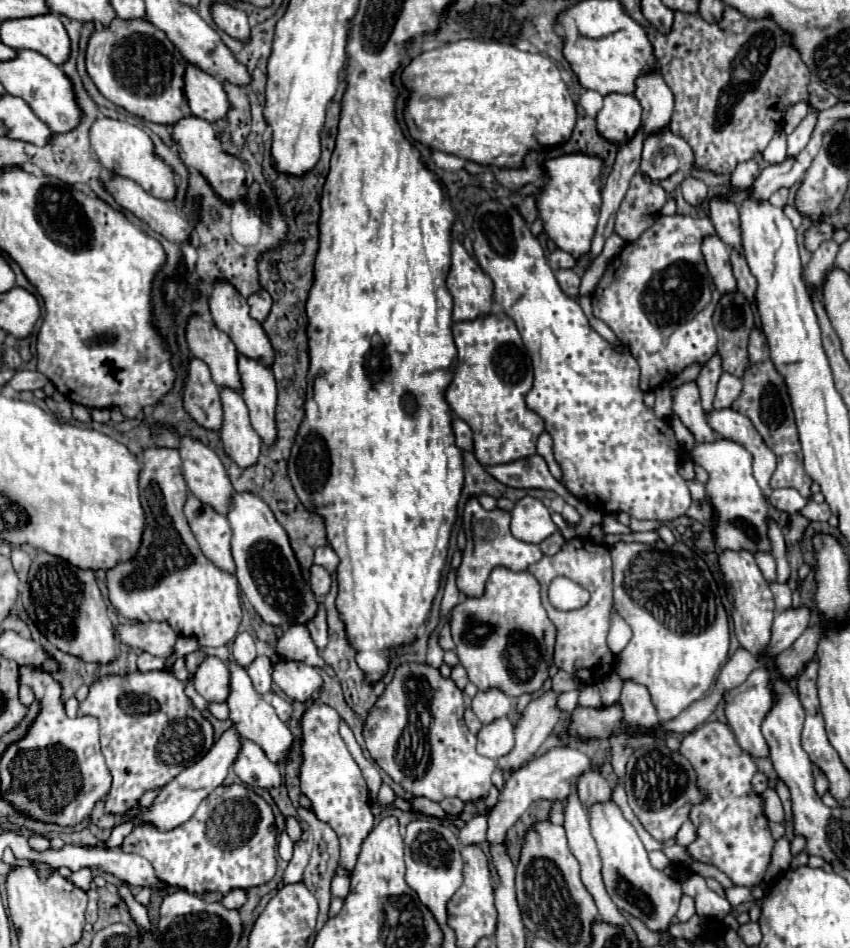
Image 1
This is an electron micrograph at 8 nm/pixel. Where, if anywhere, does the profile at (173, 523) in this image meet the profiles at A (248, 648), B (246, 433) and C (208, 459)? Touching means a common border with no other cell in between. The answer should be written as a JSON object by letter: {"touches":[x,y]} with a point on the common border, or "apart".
{"A":{"touches":[235,637]},"B":"apart","C":{"touches":[181,471]}}

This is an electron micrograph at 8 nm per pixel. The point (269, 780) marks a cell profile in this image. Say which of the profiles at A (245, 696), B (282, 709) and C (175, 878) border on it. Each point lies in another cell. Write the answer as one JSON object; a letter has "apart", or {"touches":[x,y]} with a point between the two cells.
{"A":{"touches":[262,750]},"B":"apart","C":{"touches":[247,785]}}

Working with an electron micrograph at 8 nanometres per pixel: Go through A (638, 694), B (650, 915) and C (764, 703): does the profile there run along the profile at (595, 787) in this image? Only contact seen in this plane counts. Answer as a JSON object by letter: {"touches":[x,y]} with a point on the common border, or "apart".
{"A":"apart","B":{"touches":[598,801]},"C":"apart"}

